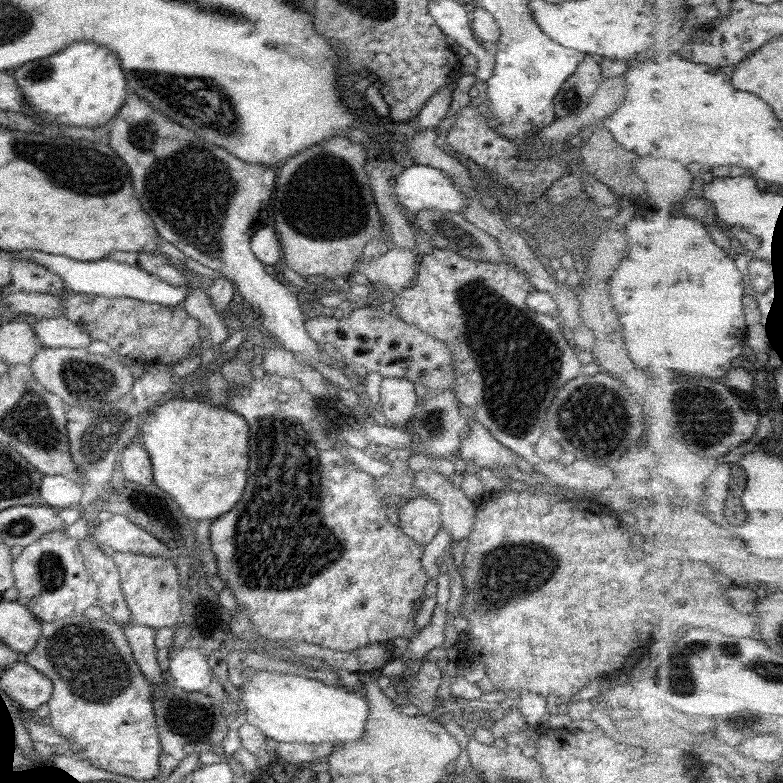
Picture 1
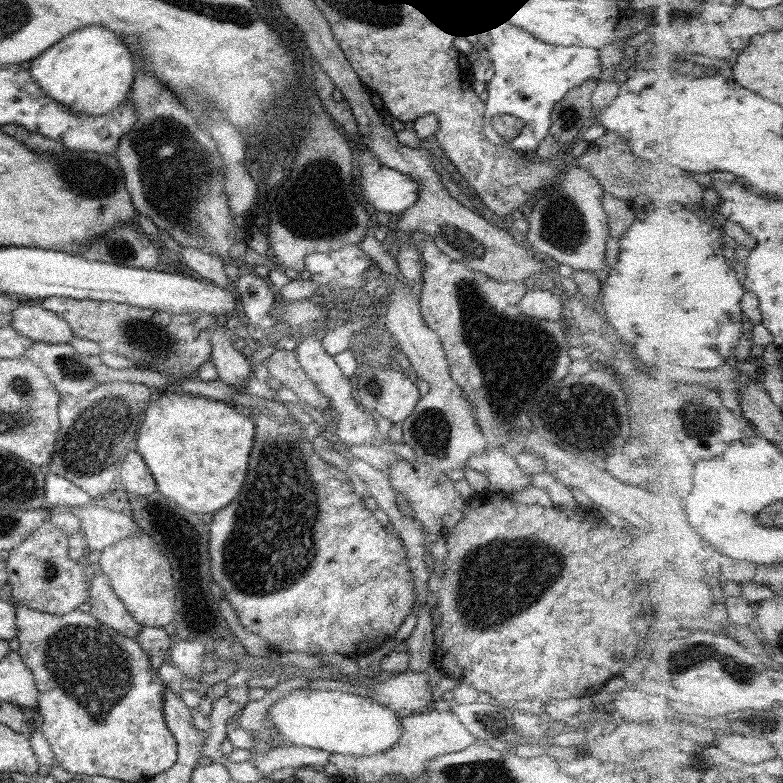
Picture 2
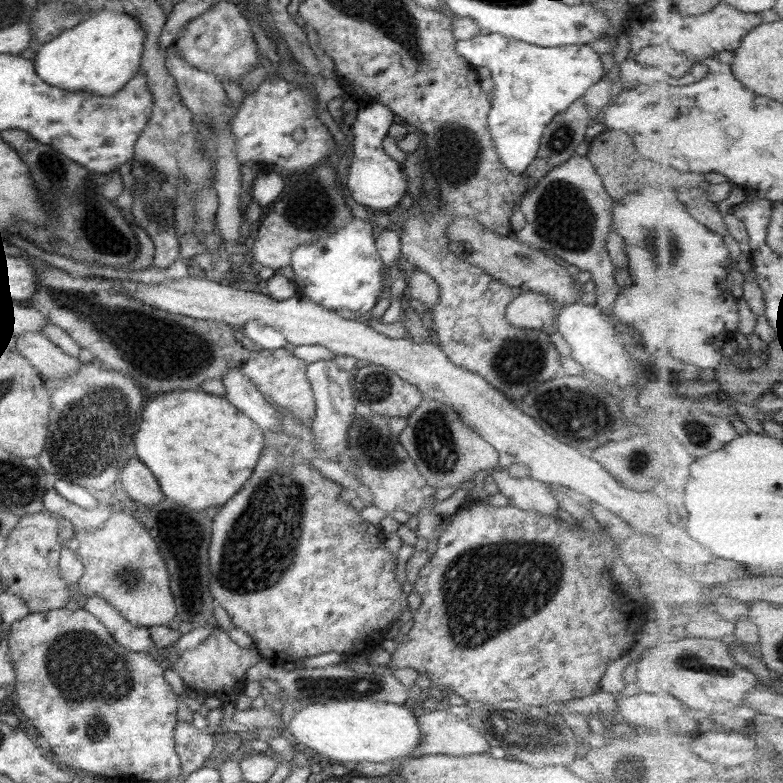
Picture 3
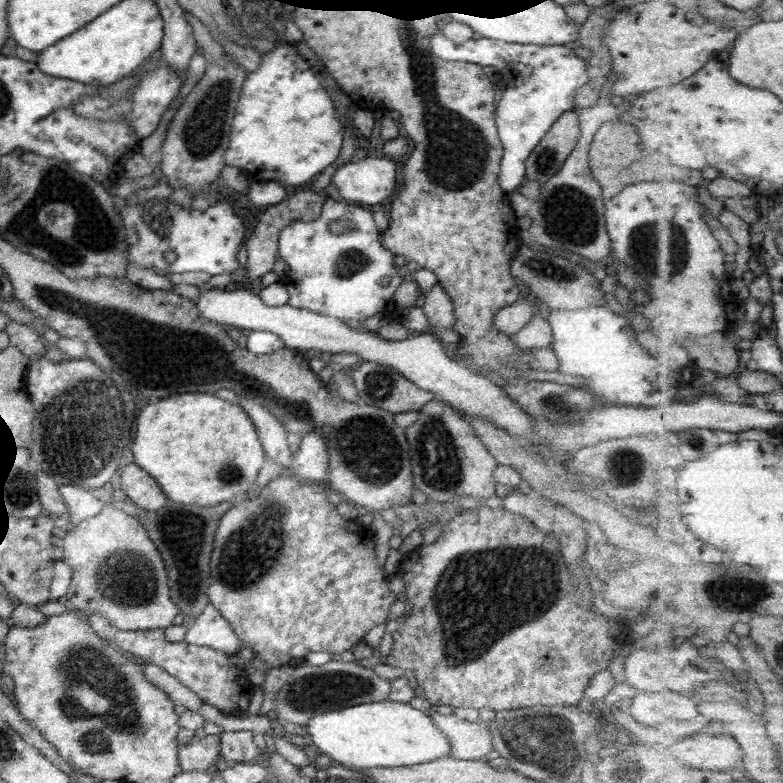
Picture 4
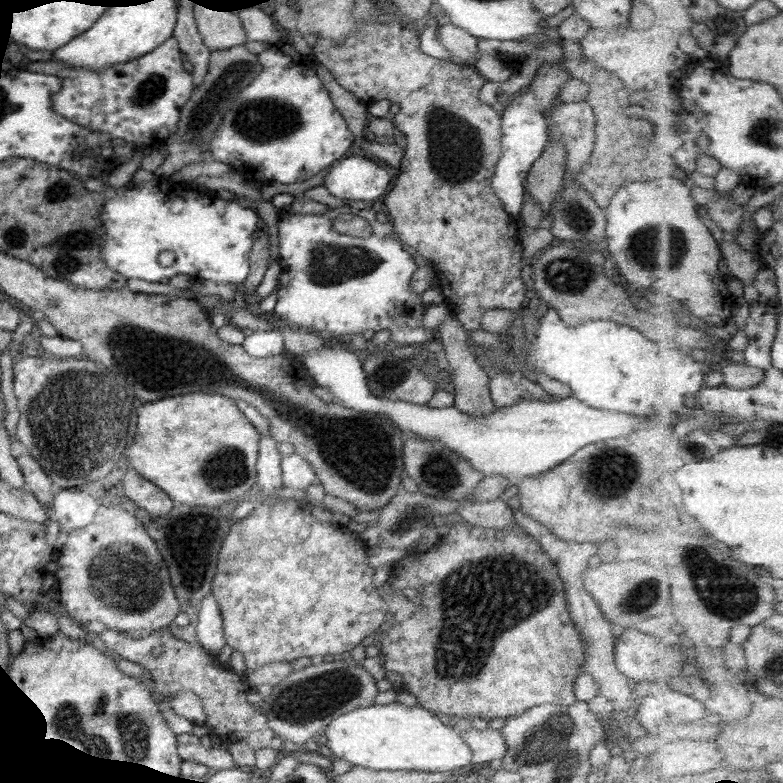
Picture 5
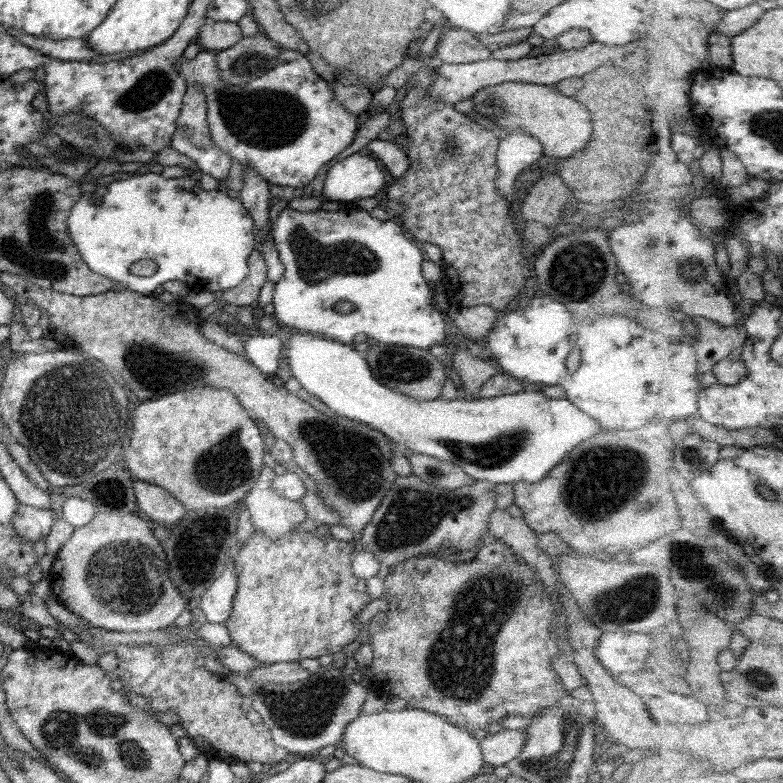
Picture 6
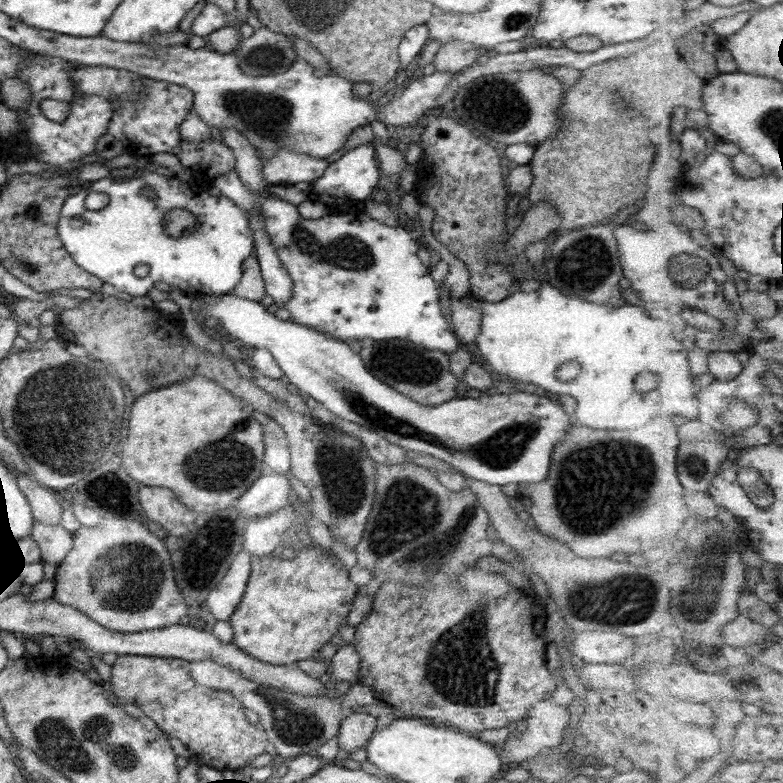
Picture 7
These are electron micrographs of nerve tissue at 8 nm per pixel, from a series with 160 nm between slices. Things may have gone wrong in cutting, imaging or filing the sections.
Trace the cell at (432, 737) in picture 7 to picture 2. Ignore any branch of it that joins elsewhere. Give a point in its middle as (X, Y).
(343, 724)

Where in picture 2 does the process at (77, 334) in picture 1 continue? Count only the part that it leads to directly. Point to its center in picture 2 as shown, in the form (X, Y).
(37, 324)

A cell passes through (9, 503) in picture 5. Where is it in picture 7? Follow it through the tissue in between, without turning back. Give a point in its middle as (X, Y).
(54, 542)

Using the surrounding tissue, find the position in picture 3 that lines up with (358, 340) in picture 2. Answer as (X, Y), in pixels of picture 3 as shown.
(358, 340)

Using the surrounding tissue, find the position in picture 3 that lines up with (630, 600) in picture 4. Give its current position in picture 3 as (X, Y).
(630, 600)

